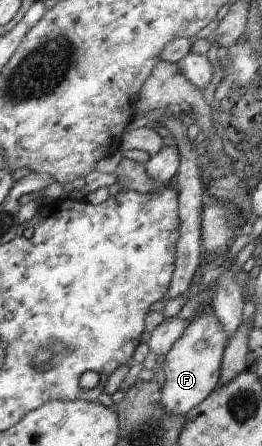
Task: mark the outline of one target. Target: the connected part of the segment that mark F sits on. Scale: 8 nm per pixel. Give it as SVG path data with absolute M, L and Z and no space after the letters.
M209 309L190 322L187 332L175 342L173 349L161 364L166 381L161 389L163 408L175 416L187 416L203 404L203 400L214 391L219 380L219 370L223 350L226 346L226 332L218 318Z

